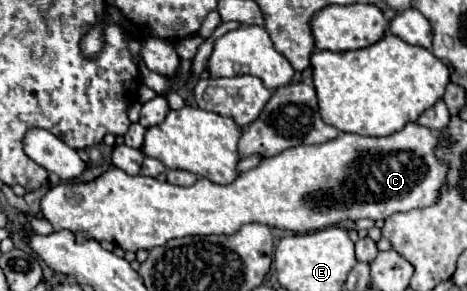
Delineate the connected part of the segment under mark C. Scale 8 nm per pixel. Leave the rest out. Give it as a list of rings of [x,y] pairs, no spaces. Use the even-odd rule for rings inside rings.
[[[410,122],[406,124],[402,130],[390,134],[390,136],[382,136],[382,138],[376,138],[376,136],[360,136],[360,134],[346,134],[346,132],[340,132],[334,140],[328,140],[328,142],[322,142],[322,144],[314,144],[314,146],[296,146],[296,148],[288,148],[284,152],[280,152],[278,156],[272,156],[272,158],[264,158],[256,168],[240,174],[232,184],[226,184],[226,186],[220,186],[220,184],[214,184],[210,182],[208,178],[198,178],[196,184],[188,186],[188,188],[182,188],[182,186],[174,186],[174,184],[168,184],[168,182],[160,182],[156,178],[150,178],[150,176],[130,176],[126,174],[124,170],[120,168],[110,168],[106,170],[104,174],[100,174],[98,178],[90,180],[90,182],[60,182],[56,186],[52,186],[48,192],[56,192],[56,196],[52,196],[52,208],[68,208],[68,218],[64,216],[54,216],[52,218],[52,226],[54,230],[60,230],[60,228],[68,228],[76,234],[82,234],[86,232],[90,238],[102,242],[114,242],[116,246],[120,246],[122,250],[130,250],[130,252],[136,252],[136,250],[152,250],[154,246],[162,246],[166,244],[168,240],[172,238],[184,238],[184,236],[206,236],[206,234],[234,234],[236,230],[240,230],[244,224],[250,224],[250,222],[260,222],[260,224],[266,224],[266,226],[276,226],[276,228],[282,228],[282,230],[292,230],[292,232],[314,232],[314,230],[320,230],[320,228],[328,228],[328,226],[338,226],[340,222],[344,220],[360,220],[360,218],[370,218],[370,220],[384,220],[388,218],[390,214],[394,212],[406,212],[406,210],[412,210],[412,208],[424,208],[428,204],[434,204],[436,202],[436,196],[438,196],[438,190],[444,182],[444,176],[446,176],[446,164],[442,164],[440,160],[436,160],[434,156],[434,146],[438,142],[438,136],[430,130],[430,128],[424,128],[416,122]]]

